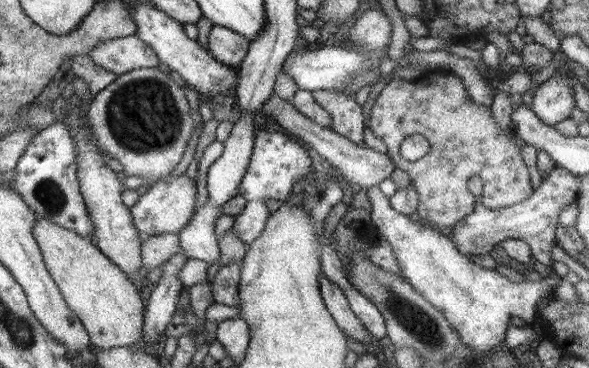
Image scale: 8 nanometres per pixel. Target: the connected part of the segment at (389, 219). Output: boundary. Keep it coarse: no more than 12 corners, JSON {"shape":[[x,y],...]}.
{"shape":[[377,188],[379,236],[401,276],[474,351],[532,324],[556,288],[475,265]]}

